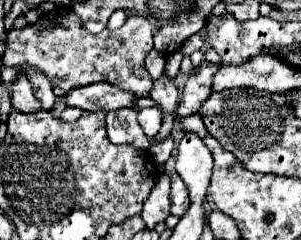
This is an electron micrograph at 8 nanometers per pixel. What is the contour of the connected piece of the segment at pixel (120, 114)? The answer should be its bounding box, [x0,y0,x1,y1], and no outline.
[107,109,151,151]

